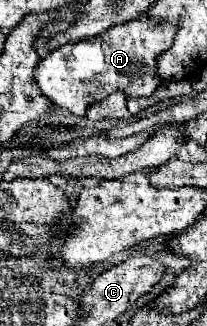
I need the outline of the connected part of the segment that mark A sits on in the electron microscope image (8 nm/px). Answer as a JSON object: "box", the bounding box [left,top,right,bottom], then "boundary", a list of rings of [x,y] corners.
{"box":[35,17,179,117],"boundary":[[[149,17],[115,25],[97,37],[67,43],[51,51],[35,67],[35,81],[47,99],[79,117],[85,117],[89,105],[103,101],[113,91],[123,91],[127,99],[149,97],[161,85],[155,61],[171,49],[179,29],[179,25],[157,23]]]}

